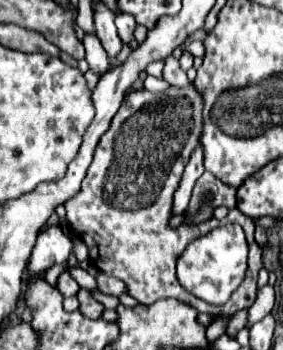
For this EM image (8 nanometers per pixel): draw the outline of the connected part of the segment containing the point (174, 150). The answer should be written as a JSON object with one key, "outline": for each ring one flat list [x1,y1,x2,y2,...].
{"outline":[[170,88,162,94,148,90,130,92,104,138,100,138,94,160,82,180,80,192,70,198,66,206,66,218,70,228,90,250,90,262,104,274,122,280,128,294,140,304,150,306,162,298,176,298,198,312,214,316,232,316,238,310,246,310,256,300,256,280,262,268,262,250,254,240,254,222,238,214,238,222,246,232,250,244,246,280,234,290,224,306,212,306,192,294,188,294,174,272,174,262,180,252,202,232,218,226,218,220,210,220,204,226,178,226,170,228,172,218,172,194,180,184,184,166,190,160,192,150,200,142,202,134,202,98,194,88,178,90]]}

